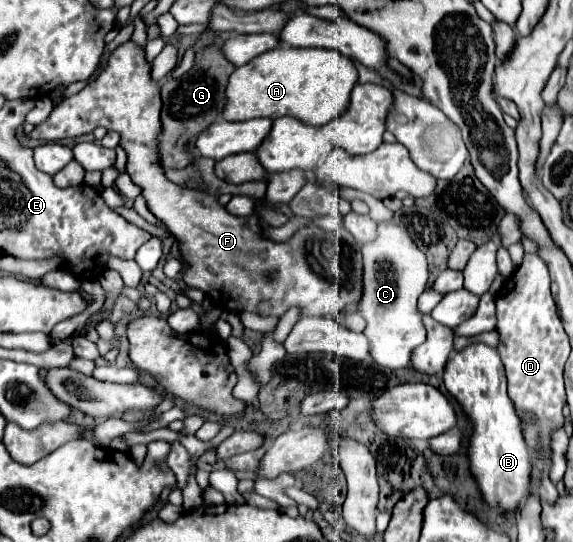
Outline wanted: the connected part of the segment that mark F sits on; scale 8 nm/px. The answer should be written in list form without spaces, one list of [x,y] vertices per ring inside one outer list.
[[[127,41],[111,53],[105,69],[93,83],[55,105],[51,115],[29,137],[57,141],[91,133],[95,127],[121,133],[121,147],[129,157],[127,173],[143,187],[149,211],[175,235],[183,261],[189,265],[181,279],[185,285],[201,289],[209,301],[215,301],[211,303],[213,307],[237,315],[249,311],[277,319],[287,309],[299,307],[303,317],[331,315],[343,323],[345,309],[349,305],[357,307],[363,297],[361,243],[351,233],[341,239],[321,227],[303,227],[291,239],[277,243],[263,235],[265,225],[257,215],[231,215],[215,195],[185,189],[165,179],[163,169],[157,165],[157,129],[161,129],[159,91],[159,83],[151,79],[145,49]]]

